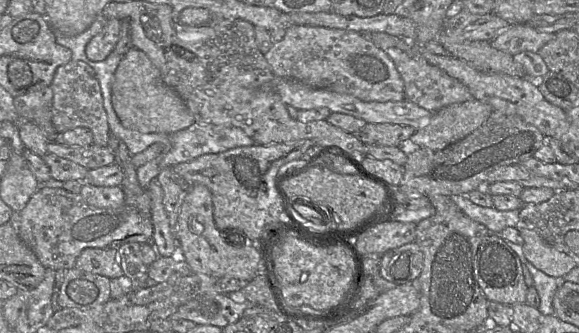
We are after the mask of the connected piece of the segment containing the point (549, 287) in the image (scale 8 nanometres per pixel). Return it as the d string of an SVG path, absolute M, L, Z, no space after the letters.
M505 241L507 245L517 254L522 264L524 264L533 278L533 287L535 287L539 298L539 312L544 316L554 314L553 298L560 284L560 280L549 276L534 267L525 257L522 247L511 242Z

